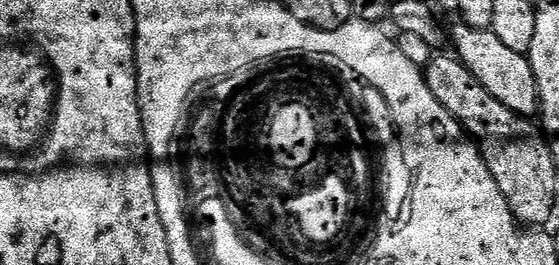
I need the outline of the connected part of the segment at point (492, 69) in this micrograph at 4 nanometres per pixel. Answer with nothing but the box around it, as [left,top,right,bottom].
[450,22,539,118]

